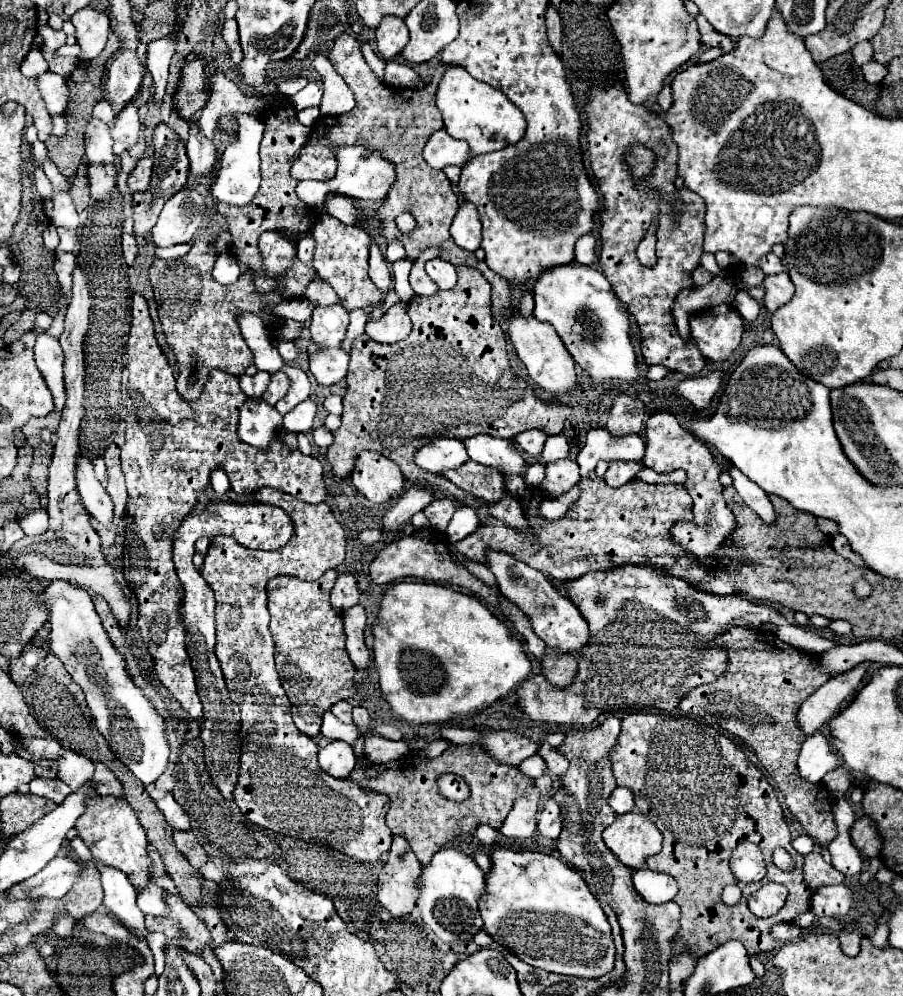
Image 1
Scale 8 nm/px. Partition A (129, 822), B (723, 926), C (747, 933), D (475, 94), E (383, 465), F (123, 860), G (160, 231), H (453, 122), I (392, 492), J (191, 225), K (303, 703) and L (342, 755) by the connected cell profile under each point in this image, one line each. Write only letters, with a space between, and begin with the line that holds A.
A F
B C
D H
E I
G J
K
L

